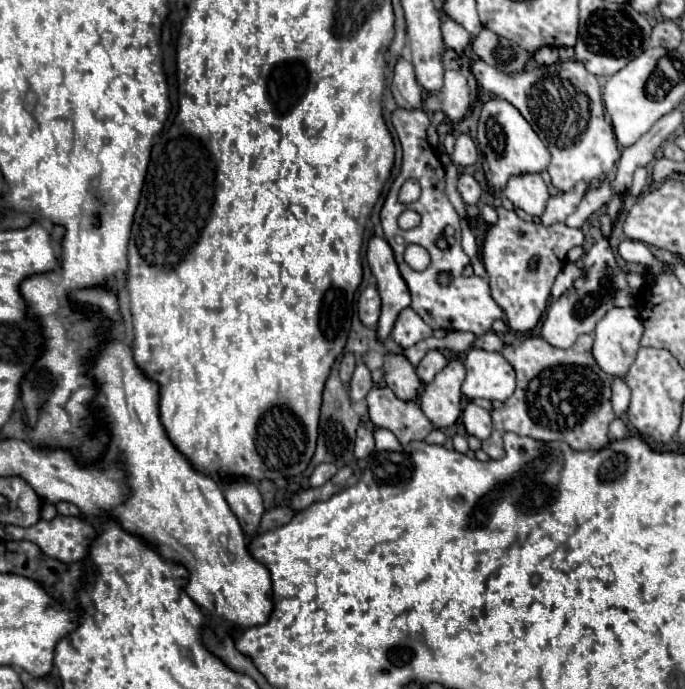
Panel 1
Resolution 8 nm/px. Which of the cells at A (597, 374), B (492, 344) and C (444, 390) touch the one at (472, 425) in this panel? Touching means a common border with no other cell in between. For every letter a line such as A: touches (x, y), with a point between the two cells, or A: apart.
A: touches (491, 427)
B: apart
C: touches (461, 412)

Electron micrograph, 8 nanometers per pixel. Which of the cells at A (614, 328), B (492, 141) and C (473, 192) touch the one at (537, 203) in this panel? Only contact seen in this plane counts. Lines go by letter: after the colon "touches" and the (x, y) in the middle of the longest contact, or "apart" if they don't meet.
A: apart
B: touches (518, 175)
C: apart

